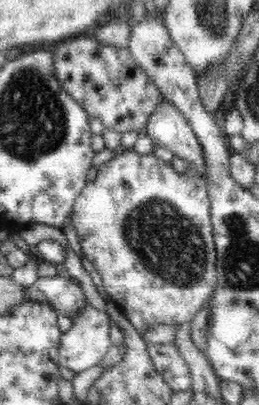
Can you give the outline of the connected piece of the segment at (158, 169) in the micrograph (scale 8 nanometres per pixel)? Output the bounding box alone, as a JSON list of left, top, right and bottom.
[72,149,217,336]

